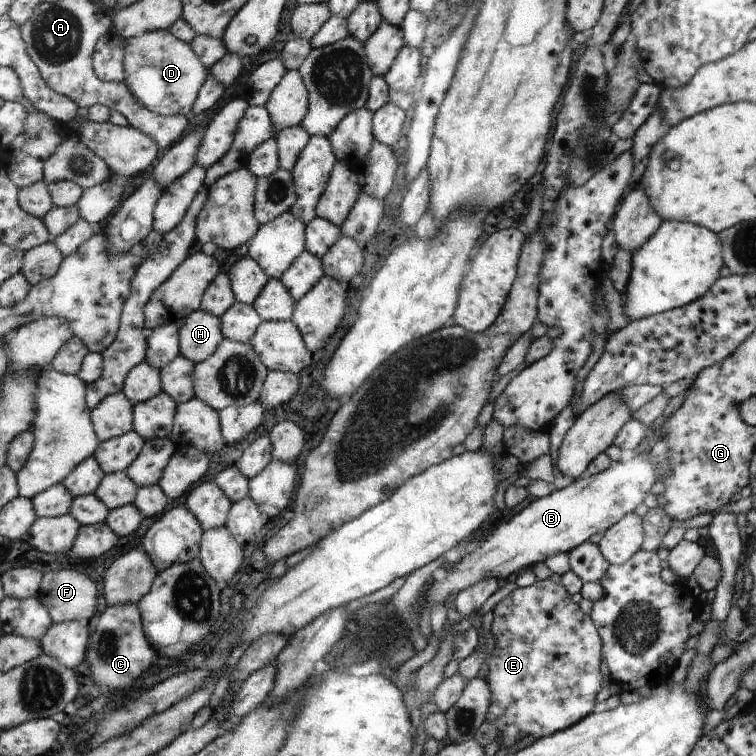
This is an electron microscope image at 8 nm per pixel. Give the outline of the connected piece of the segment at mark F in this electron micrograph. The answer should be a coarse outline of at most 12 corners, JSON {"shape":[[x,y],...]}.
{"shape":[[73,569],[45,574],[39,599],[55,623],[90,620],[98,586]]}

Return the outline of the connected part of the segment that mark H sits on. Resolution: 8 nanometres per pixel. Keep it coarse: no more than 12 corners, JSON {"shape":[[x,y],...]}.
{"shape":[[202,309],[180,322],[180,355],[207,361],[223,343],[222,318]]}

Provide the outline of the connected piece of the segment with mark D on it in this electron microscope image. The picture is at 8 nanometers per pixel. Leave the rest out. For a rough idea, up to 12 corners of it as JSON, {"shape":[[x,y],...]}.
{"shape":[[169,30],[126,39],[127,84],[188,116],[210,72]]}

